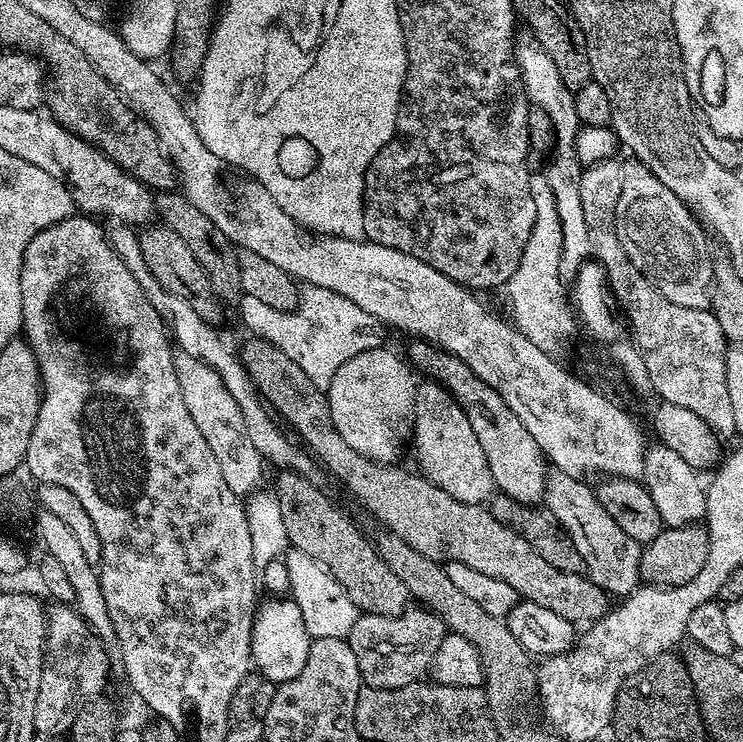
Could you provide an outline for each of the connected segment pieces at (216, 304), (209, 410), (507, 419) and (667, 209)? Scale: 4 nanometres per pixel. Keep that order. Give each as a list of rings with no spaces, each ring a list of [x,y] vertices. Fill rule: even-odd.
[[[167,226],[154,227],[145,227],[139,233],[142,256],[145,258],[150,274],[158,280],[158,284],[162,286],[162,289],[185,299],[190,304],[191,309],[208,324],[219,325],[219,320],[224,316],[225,305],[216,295],[206,270],[195,260],[194,254],[186,246],[186,242],[174,230]]]
[[[179,350],[175,351],[173,356],[175,373],[178,374],[178,386],[182,389],[182,400],[186,410],[189,411],[194,426],[201,431],[207,445],[213,451],[214,458],[221,467],[222,478],[237,496],[242,498],[251,495],[259,489],[256,487],[262,480],[264,461],[246,431],[246,422],[242,419],[242,410],[239,409],[238,402],[231,397],[222,378],[218,377],[217,372],[210,369],[206,363]]]
[[[413,339],[411,343],[408,354],[406,353],[411,367],[416,370],[421,368],[428,375],[425,377],[444,385],[464,409],[466,418],[470,418],[470,426],[482,446],[482,454],[486,454],[493,485],[503,495],[518,502],[539,505],[544,498],[544,487],[550,468],[545,461],[543,450],[538,446],[538,442],[534,442],[530,430],[522,426],[518,414],[514,414],[514,410],[510,410],[510,406],[502,402],[502,394],[486,386],[486,382],[482,382],[482,378],[478,378],[478,374],[474,374],[474,370],[470,370],[466,362],[437,348],[435,344],[428,343],[427,340]]]
[[[631,163],[624,164],[622,194],[616,207],[616,229],[626,254],[670,302],[687,308],[708,308],[712,256],[708,252],[709,237],[705,227],[692,209],[680,201],[678,194],[662,186],[646,165]]]

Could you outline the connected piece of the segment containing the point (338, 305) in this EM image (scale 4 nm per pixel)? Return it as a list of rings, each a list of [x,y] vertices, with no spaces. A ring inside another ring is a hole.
[[[305,287],[299,293],[300,316],[304,316],[304,332],[308,336],[272,336],[269,342],[283,345],[283,349],[314,382],[315,386],[327,390],[331,379],[344,362],[354,358],[362,351],[385,347],[385,325],[381,324],[374,314],[366,314],[359,306],[354,306],[350,298],[342,298],[342,294],[331,292],[325,288]]]

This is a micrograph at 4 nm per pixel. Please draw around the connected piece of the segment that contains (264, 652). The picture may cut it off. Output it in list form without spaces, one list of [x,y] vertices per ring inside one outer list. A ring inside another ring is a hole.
[[[268,598],[268,601],[261,603],[256,610],[256,620],[252,624],[252,664],[255,671],[261,676],[265,676],[272,684],[285,684],[290,678],[306,666],[306,654],[310,654],[312,637],[306,630],[306,622],[302,622],[302,610],[291,598]]]

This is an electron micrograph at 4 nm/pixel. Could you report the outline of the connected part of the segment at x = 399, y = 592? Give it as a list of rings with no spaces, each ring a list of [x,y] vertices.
[[[280,470],[275,473],[274,497],[281,507],[288,543],[292,548],[310,554],[314,562],[321,564],[338,582],[338,586],[350,598],[361,613],[380,616],[398,616],[409,607],[410,597],[406,586],[398,582],[398,574],[382,562],[371,539],[367,540],[356,529],[356,524],[319,488],[314,480],[300,472]]]

